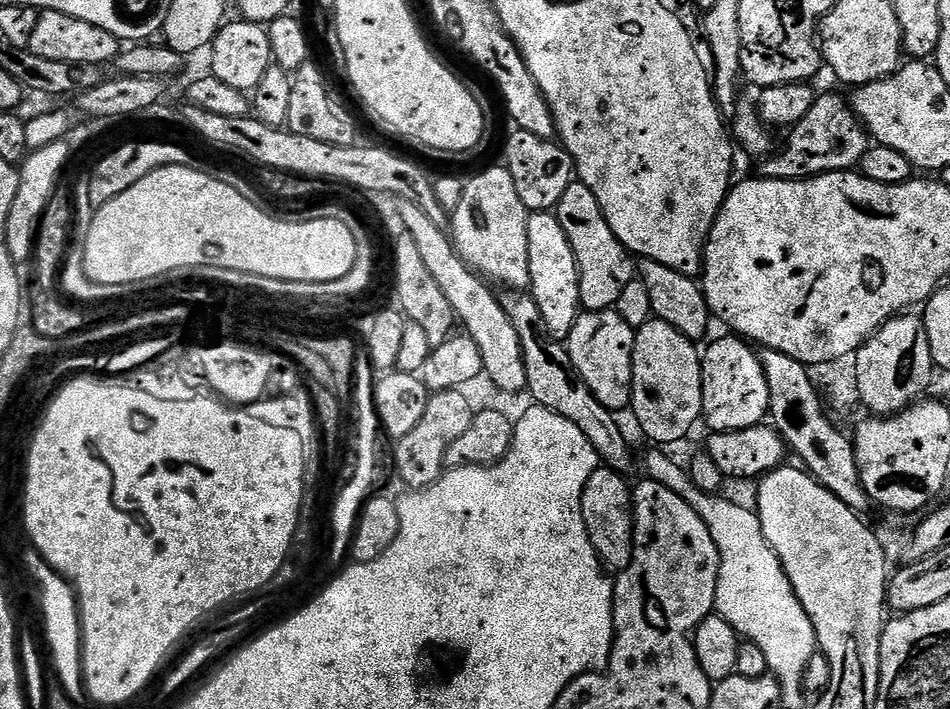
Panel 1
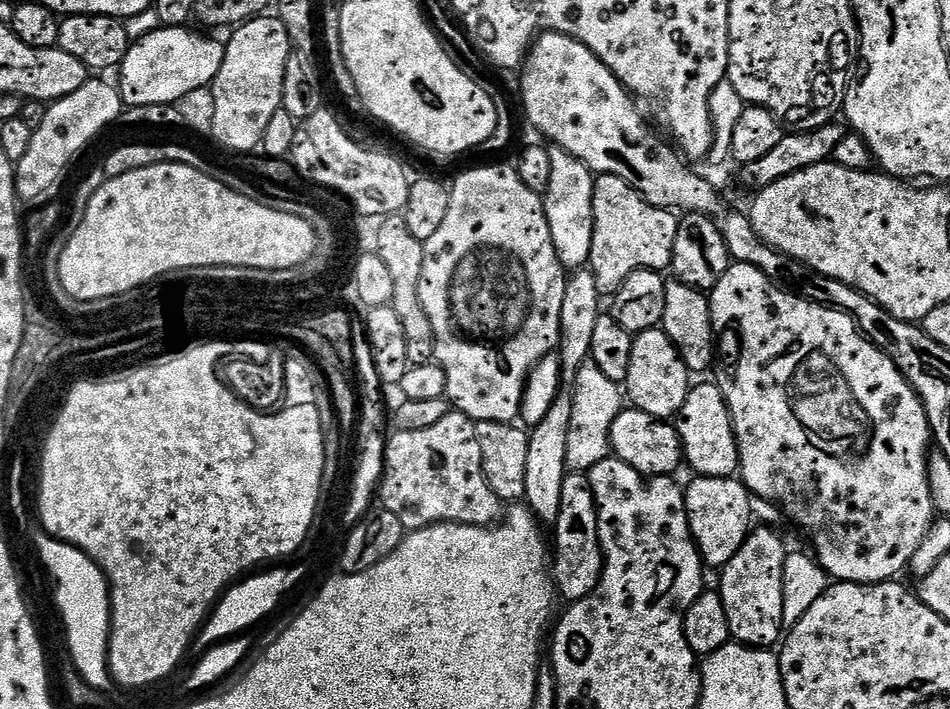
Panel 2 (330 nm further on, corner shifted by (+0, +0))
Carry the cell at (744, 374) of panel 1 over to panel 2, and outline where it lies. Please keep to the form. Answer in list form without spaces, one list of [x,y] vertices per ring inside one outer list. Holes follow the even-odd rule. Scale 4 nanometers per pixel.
[[[715,382],[700,384],[689,391],[680,415],[675,417],[676,434],[680,437],[680,446],[686,464],[700,476],[737,475],[740,455],[736,445],[736,435],[732,429],[732,415],[728,413],[728,403]]]

